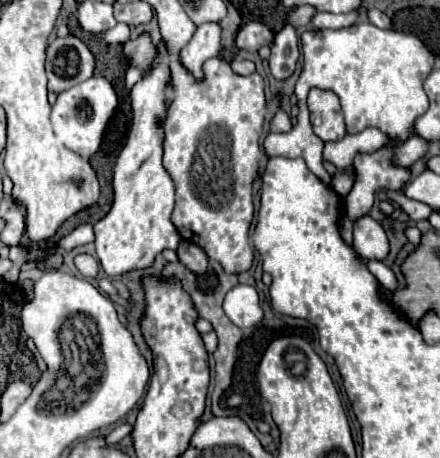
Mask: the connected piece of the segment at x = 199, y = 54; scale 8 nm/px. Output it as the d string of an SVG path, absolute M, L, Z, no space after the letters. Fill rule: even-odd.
M205 22L197 26L197 32L189 40L189 44L181 50L181 60L187 70L191 70L197 78L201 78L201 64L221 50L221 26L219 22Z

